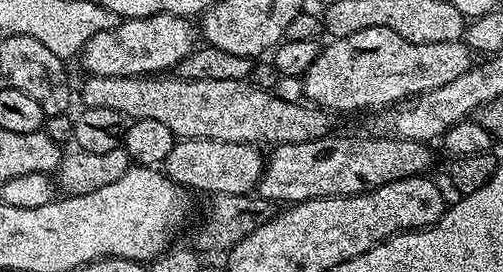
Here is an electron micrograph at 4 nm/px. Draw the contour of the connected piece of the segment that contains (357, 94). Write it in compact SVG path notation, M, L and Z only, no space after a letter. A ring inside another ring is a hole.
M364 28L364 32L356 32L356 36L335 38L329 44L331 46L323 45L319 49L316 60L304 75L309 101L327 112L366 110L369 106L393 107L432 88L452 84L452 80L464 76L472 65L472 51L465 41L412 44L388 28Z

